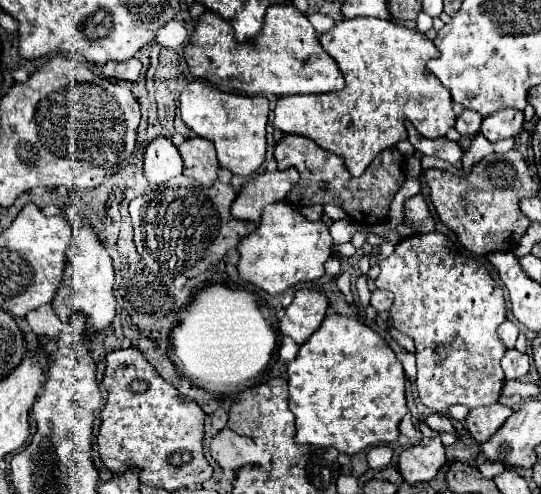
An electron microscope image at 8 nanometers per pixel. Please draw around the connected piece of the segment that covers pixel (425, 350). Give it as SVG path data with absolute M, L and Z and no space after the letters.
M441 232L415 234L401 240L395 246L395 252L381 262L381 272L375 280L375 286L395 294L391 306L393 328L407 334L415 340L417 356L417 392L419 400L433 412L445 412L453 404L463 404L467 408L491 406L497 402L503 388L503 370L501 358L505 346L497 338L497 326L505 322L505 298L501 286L491 278L489 270L479 264L475 258L463 254L449 238Z

